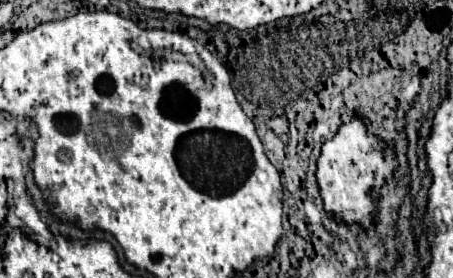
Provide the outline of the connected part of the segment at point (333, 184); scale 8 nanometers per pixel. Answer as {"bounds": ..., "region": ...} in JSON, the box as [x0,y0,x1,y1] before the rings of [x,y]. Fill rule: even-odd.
{"bounds":[317,112,399,232],"region":[[[355,112],[353,118],[343,122],[339,126],[339,130],[335,132],[335,136],[323,144],[321,156],[317,158],[317,186],[319,186],[319,194],[323,198],[323,204],[325,204],[325,212],[337,224],[357,226],[363,232],[369,232],[371,228],[377,226],[377,210],[379,210],[379,202],[381,202],[381,188],[387,182],[395,180],[393,174],[399,166],[395,144],[391,140],[379,138],[377,134],[371,134],[367,130],[367,126],[369,126],[369,120],[365,116],[361,116],[359,112]]]}

